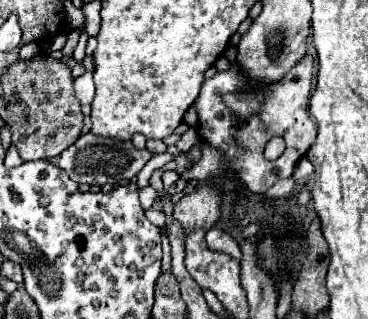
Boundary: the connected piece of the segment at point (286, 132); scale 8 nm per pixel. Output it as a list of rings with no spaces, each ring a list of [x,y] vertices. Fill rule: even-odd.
[[[304,55],[304,59],[280,83],[274,83],[272,87],[266,89],[268,93],[266,103],[256,115],[248,117],[244,123],[234,123],[232,115],[222,103],[222,93],[238,91],[242,87],[246,87],[246,79],[238,73],[236,63],[232,63],[228,71],[218,71],[212,79],[206,79],[202,83],[200,95],[194,103],[200,117],[200,137],[208,139],[208,143],[212,145],[214,143],[220,145],[220,149],[228,153],[240,179],[246,183],[248,191],[264,193],[280,179],[280,175],[292,177],[294,165],[316,139],[316,123],[308,115],[308,99],[312,93],[312,57]],[[276,135],[286,141],[286,149],[282,157],[278,157],[276,161],[268,161],[264,159],[262,151],[264,151],[264,145]]]

